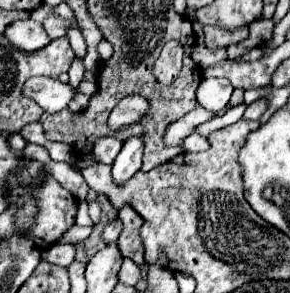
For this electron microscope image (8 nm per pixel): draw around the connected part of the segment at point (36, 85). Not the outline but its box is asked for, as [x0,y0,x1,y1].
[22,77,74,113]

